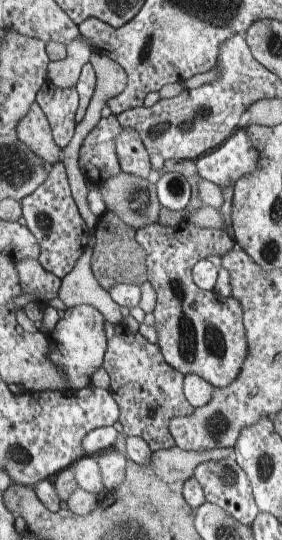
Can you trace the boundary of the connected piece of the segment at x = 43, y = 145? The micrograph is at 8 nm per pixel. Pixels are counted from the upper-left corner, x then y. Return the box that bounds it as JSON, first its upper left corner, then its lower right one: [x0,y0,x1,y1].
[18,103,62,166]

